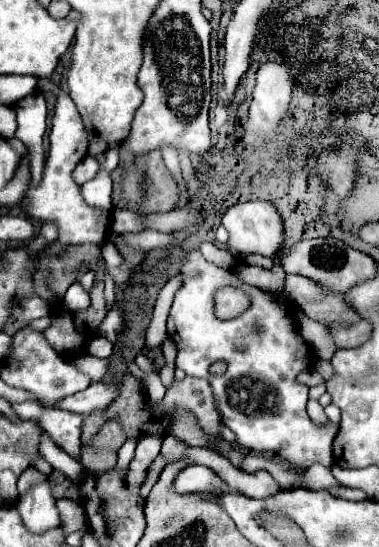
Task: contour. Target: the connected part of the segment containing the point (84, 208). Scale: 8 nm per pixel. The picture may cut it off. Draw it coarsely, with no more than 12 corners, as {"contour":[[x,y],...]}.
{"contour":[[57,93],[51,149],[39,187],[33,219],[57,221],[61,245],[99,245],[111,221],[71,179],[87,155],[83,119]]}

